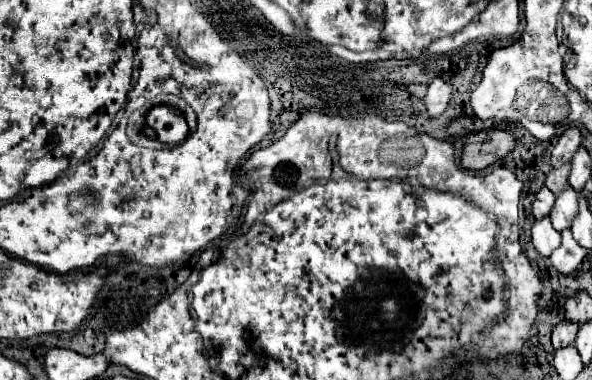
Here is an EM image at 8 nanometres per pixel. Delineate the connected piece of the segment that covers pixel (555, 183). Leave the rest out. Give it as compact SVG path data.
M563 165L563 167L559 167L559 169L553 169L553 171L547 175L545 187L551 189L555 195L559 195L559 193L565 189L565 185L567 185L569 173L571 173L571 167L569 167L569 165Z

